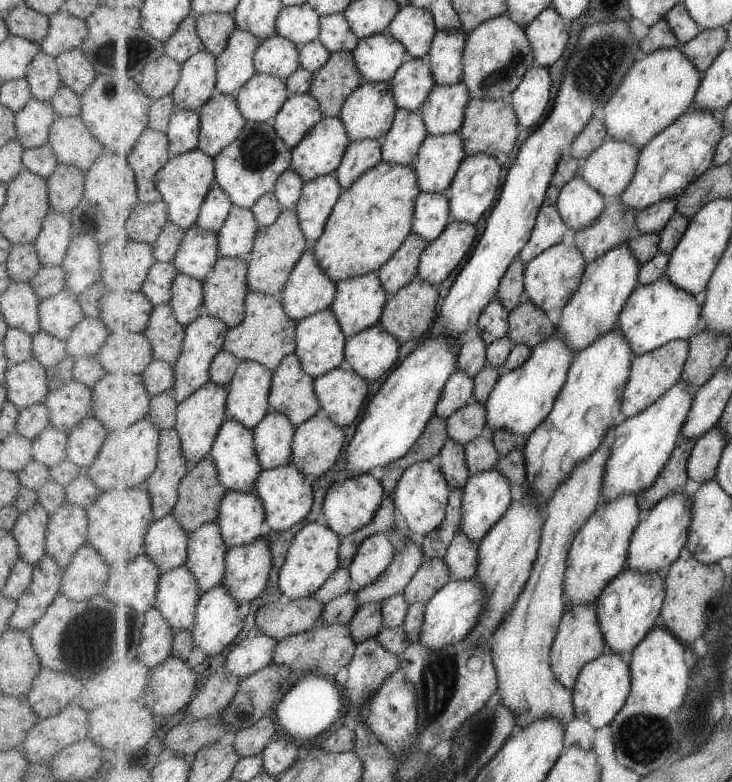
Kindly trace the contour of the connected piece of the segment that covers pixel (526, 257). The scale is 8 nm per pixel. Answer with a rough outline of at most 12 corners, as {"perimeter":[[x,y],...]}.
{"perimeter":[[556,205],[539,211],[529,242],[518,256],[527,266],[563,242],[568,225]]}

